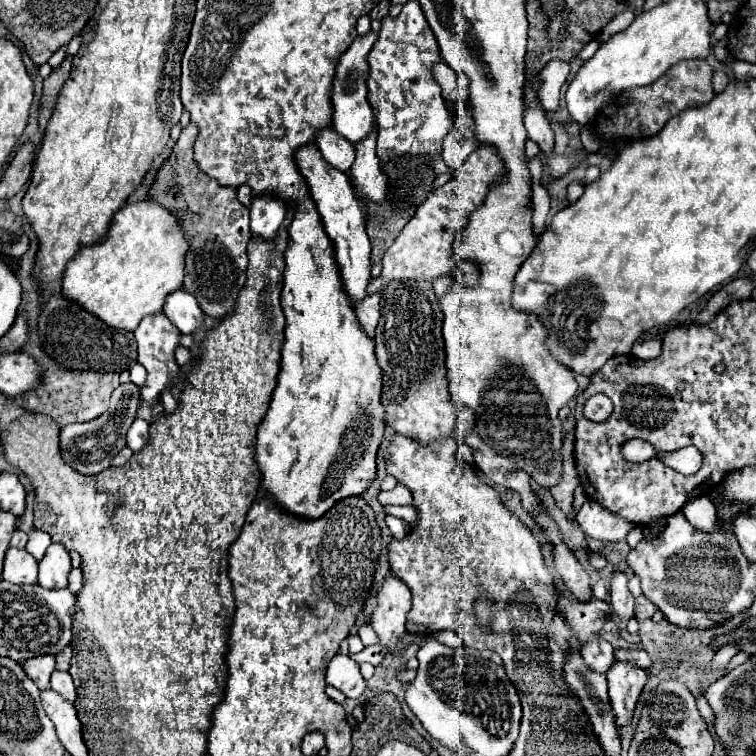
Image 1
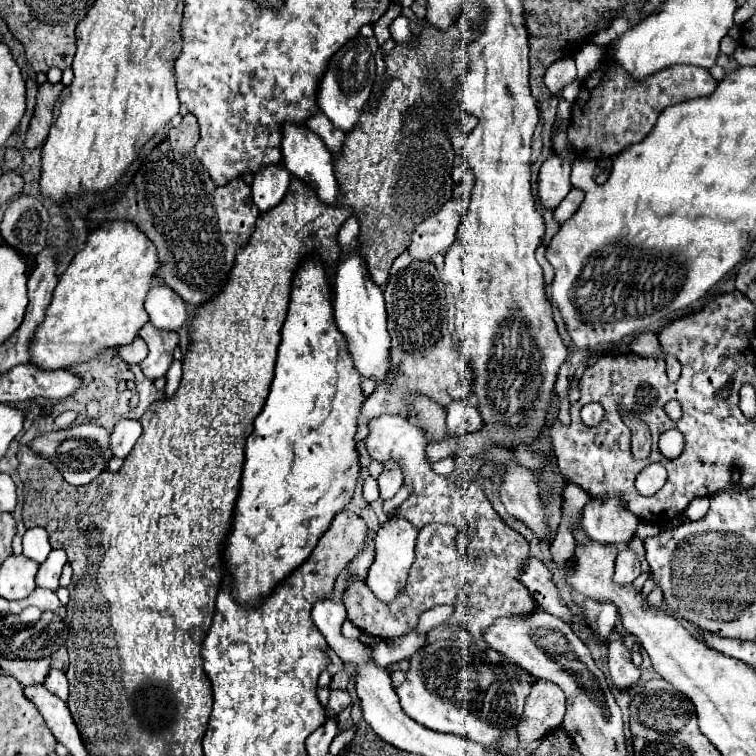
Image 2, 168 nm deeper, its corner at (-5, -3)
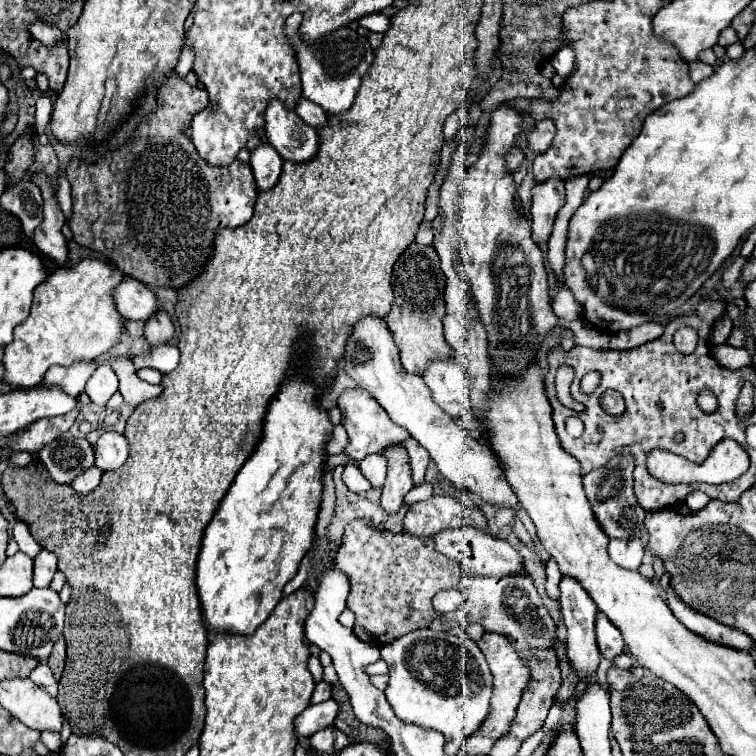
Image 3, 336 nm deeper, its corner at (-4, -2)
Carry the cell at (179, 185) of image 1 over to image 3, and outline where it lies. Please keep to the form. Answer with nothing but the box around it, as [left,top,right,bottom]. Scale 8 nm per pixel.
[66,72,258,290]

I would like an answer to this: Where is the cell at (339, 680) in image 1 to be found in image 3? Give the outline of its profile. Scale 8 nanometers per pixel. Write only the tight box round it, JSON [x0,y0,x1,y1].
[294,700,338,740]

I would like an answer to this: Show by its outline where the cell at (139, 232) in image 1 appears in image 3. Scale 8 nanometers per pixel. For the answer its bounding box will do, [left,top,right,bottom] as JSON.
[4,258,124,388]

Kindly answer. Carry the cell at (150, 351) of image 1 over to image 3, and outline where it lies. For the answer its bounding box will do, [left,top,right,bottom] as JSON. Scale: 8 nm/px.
[144,310,174,346]

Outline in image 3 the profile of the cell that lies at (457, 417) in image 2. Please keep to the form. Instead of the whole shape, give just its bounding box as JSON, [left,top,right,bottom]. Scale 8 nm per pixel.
[422,358,470,418]

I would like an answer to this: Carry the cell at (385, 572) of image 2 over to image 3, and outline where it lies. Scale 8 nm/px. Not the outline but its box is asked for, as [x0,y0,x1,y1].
[382,444,414,514]

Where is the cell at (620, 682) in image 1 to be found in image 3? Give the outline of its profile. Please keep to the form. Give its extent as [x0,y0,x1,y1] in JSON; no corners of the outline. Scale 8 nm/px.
[596,612,624,660]

